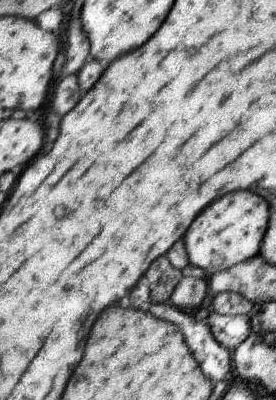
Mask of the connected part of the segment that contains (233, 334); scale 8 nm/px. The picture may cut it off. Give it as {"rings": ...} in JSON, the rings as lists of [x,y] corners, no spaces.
{"rings":[[[210,312],[206,323],[220,344],[232,352],[251,331],[252,317],[249,315],[223,315]]]}

